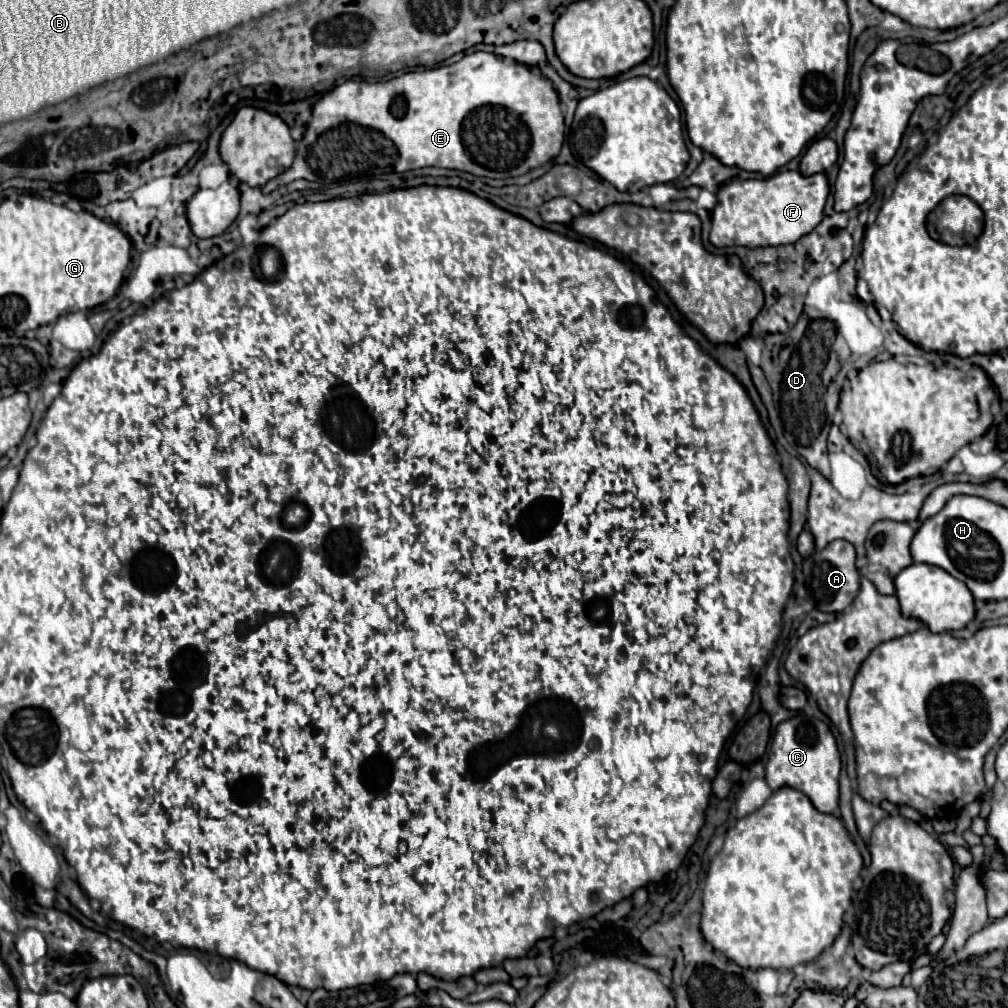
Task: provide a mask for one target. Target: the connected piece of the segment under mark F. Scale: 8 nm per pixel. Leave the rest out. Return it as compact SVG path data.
M779 171L767 179L731 179L717 191L711 243L715 247L789 245L811 233L823 219L829 185L825 173L803 177L799 171Z

